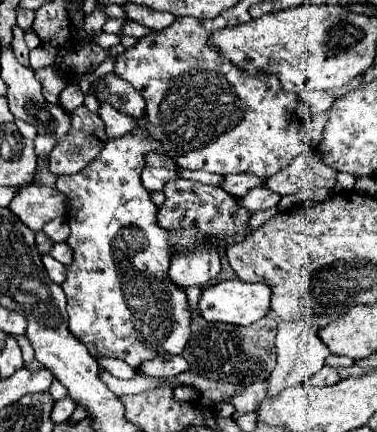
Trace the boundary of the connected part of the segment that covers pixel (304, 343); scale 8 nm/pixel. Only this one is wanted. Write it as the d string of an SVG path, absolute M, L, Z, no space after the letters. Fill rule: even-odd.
M304 319L298 321L280 321L278 323L278 335L276 335L276 349L278 349L278 365L268 377L268 397L274 397L280 393L280 389L298 385L318 373L326 361L328 347L318 339L318 327L308 325Z

